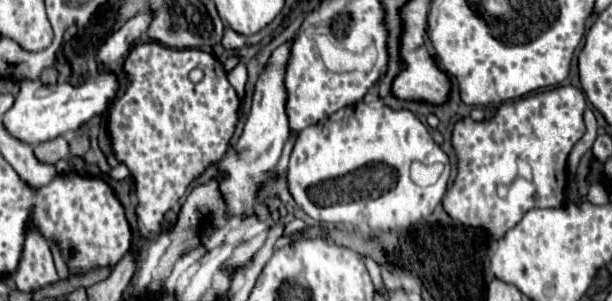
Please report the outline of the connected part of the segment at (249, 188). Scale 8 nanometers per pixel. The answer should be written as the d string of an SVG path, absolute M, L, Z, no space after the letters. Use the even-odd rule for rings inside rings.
M286 40L280 44L268 58L264 72L260 74L256 82L256 92L252 100L252 110L246 116L246 124L242 128L242 134L236 144L232 144L218 168L218 180L222 194L228 202L230 214L240 214L244 208L254 208L260 218L268 216L268 206L264 202L256 200L256 192L262 186L262 182L274 172L278 158L282 154L284 142L288 140L290 126L288 126L288 116L286 116L286 102L288 102L288 92L284 88L284 72L286 64L292 52L294 40Z

